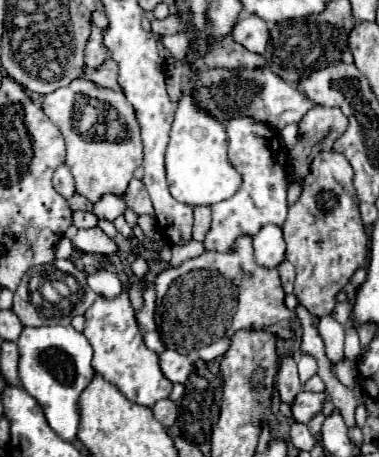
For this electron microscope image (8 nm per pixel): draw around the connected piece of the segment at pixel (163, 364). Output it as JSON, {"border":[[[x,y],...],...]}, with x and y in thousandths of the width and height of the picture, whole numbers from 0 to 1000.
{"border":[[[433,766],[433,775],[422,775],[422,810],[449,836],[485,840],[491,827],[501,823],[507,792],[491,779],[470,775],[464,766]]]}

